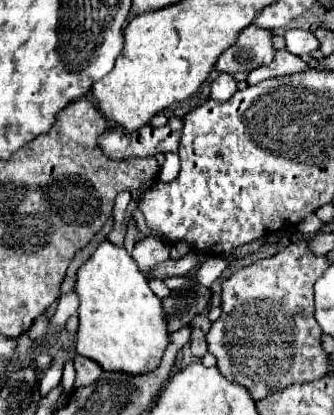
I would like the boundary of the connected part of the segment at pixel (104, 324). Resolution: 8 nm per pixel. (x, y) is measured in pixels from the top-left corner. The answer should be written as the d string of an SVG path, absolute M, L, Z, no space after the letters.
M104 240L98 244L94 254L80 266L76 274L74 292L78 294L78 332L76 332L76 352L98 362L104 370L120 370L128 374L144 374L160 364L164 348L170 342L166 322L162 318L162 300L150 290L146 276L138 270L126 248Z

